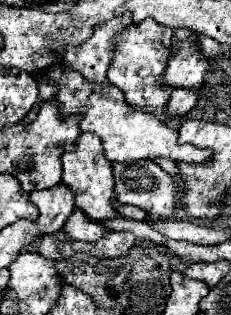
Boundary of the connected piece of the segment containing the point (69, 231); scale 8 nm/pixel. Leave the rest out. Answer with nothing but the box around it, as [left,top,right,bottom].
[62,207,112,241]

